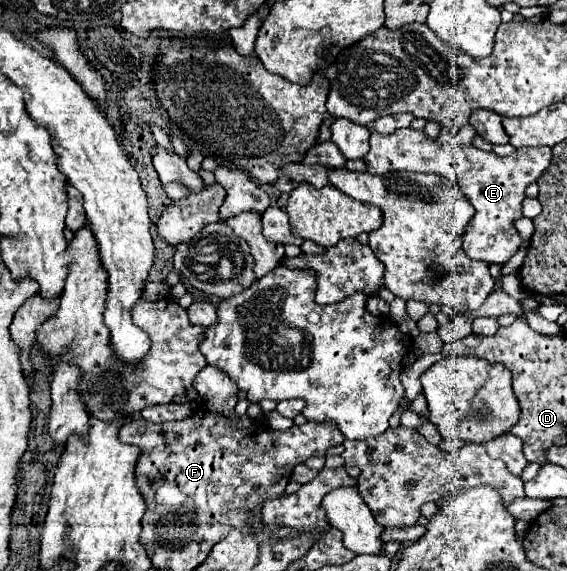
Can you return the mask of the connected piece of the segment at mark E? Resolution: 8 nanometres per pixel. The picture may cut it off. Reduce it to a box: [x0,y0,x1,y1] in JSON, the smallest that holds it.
[363,128,551,264]

